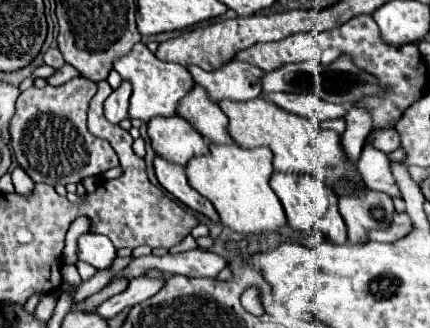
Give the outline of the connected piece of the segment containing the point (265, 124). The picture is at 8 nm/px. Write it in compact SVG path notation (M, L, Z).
M263 96L247 102L219 102L221 110L229 116L229 132L231 138L241 148L259 148L267 146L273 150L275 160L273 166L277 172L285 174L311 174L319 178L325 188L333 190L337 196L343 194L359 194L365 192L367 186L357 170L357 164L351 162L343 154L341 136L335 130L323 130L313 120L289 114L277 106L273 106Z

